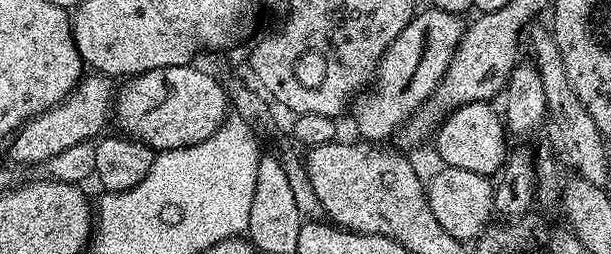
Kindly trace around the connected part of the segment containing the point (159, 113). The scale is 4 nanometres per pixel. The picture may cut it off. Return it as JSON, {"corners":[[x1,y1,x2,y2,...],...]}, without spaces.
{"corners":[[191,64,134,74,122,86,125,87,116,91,111,111,115,126,117,122,124,137,147,144,154,152,206,142,227,121,231,110,224,85,206,73,197,72]]}

